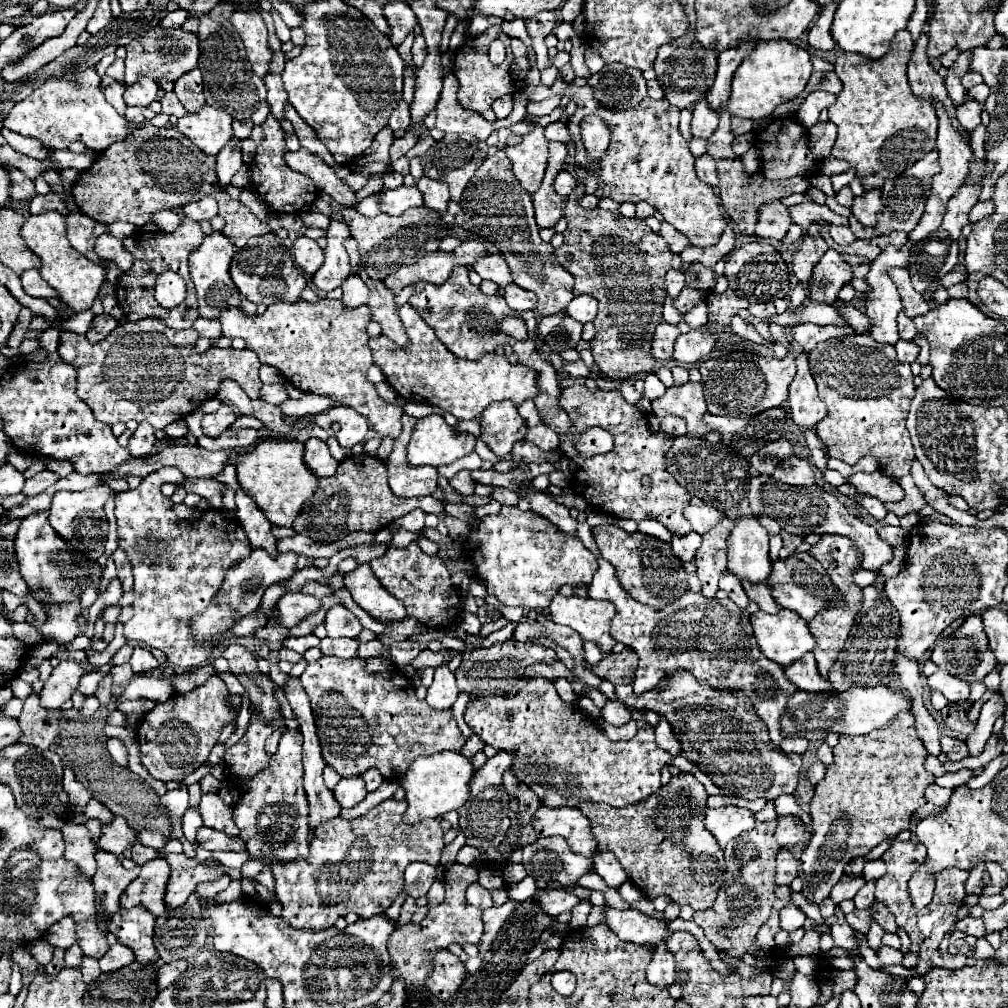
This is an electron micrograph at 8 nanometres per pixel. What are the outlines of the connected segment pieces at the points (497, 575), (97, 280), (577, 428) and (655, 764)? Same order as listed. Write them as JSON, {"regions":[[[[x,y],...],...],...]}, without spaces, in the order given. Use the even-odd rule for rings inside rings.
{"regions":[[[[502,506],[502,510],[498,512],[498,514],[494,514],[494,516],[484,516],[472,530],[470,530],[470,534],[468,534],[468,538],[466,538],[466,542],[464,542],[464,552],[470,556],[470,560],[472,560],[472,564],[476,566],[476,574],[482,578],[482,582],[484,582],[484,586],[486,586],[486,592],[490,592],[490,594],[494,594],[502,604],[506,604],[506,606],[522,606],[522,608],[546,608],[546,606],[550,606],[550,600],[558,594],[558,590],[564,586],[564,584],[568,584],[568,586],[590,586],[590,580],[594,578],[594,568],[598,568],[596,564],[596,556],[590,552],[590,550],[586,550],[584,548],[584,544],[580,542],[580,538],[576,538],[576,536],[568,536],[568,534],[564,534],[564,532],[560,532],[554,524],[550,524],[546,518],[542,518],[542,516],[538,516],[536,512],[522,512],[520,508],[512,508],[512,506]]],[[[42,212],[38,216],[28,216],[20,234],[22,234],[26,246],[42,260],[40,274],[58,292],[58,298],[66,306],[70,306],[74,312],[90,310],[92,302],[96,300],[98,290],[104,282],[104,268],[90,262],[88,258],[82,258],[82,254],[70,246],[68,238],[66,238],[64,216],[58,212]]],[[[573,385],[564,388],[560,394],[560,404],[568,412],[572,430],[560,436],[560,452],[576,464],[576,474],[572,476],[572,488],[580,494],[588,504],[616,518],[632,518],[640,520],[658,520],[664,524],[674,536],[682,538],[692,532],[688,520],[684,518],[684,508],[690,502],[688,492],[674,482],[666,464],[662,464],[664,454],[670,450],[674,434],[666,434],[662,430],[652,430],[644,412],[640,412],[633,404],[628,404],[620,392],[590,392],[585,385]],[[600,426],[614,436],[614,450],[608,454],[598,454],[592,458],[582,458],[572,440],[576,434]],[[642,476],[652,478],[652,486],[642,486]]],[[[530,676],[528,684],[512,698],[492,696],[478,698],[466,706],[464,720],[474,734],[480,736],[484,744],[494,746],[496,750],[512,752],[512,772],[540,798],[544,806],[564,808],[578,806],[580,802],[604,802],[614,808],[630,806],[644,802],[650,794],[660,788],[660,772],[664,766],[672,766],[672,754],[658,748],[654,742],[654,728],[646,726],[628,742],[612,742],[596,726],[594,720],[584,716],[578,706],[566,704],[556,694],[556,688],[544,676]]]]}

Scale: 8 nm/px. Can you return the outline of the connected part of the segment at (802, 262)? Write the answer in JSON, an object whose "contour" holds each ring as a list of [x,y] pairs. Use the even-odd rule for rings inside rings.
{"contour":[[[810,234],[804,236],[804,240],[798,242],[796,254],[794,254],[794,274],[800,282],[808,282],[812,276],[812,268],[816,266],[816,262],[820,260],[820,256],[828,250],[826,240],[822,238],[812,238]]]}

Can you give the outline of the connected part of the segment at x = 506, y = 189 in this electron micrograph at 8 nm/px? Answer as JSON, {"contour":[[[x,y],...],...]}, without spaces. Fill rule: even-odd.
{"contour":[[[498,150],[494,156],[484,158],[478,166],[466,192],[462,192],[460,200],[462,210],[456,214],[456,224],[478,238],[484,238],[496,244],[498,252],[506,256],[506,264],[510,268],[514,284],[534,292],[538,296],[538,312],[542,316],[556,314],[558,310],[566,308],[574,298],[572,286],[574,276],[566,272],[554,258],[552,244],[542,242],[538,234],[538,226],[534,220],[534,206],[530,194],[514,180],[510,158],[504,150]]]}

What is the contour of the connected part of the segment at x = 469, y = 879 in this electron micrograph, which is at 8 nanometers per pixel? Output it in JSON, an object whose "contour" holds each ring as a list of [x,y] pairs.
{"contour":[[[454,864],[446,868],[444,888],[446,898],[436,908],[430,908],[426,918],[420,924],[408,922],[404,926],[396,926],[388,940],[388,952],[392,956],[392,978],[402,978],[406,982],[406,992],[412,990],[426,990],[426,974],[434,968],[434,952],[448,948],[452,942],[456,944],[478,944],[482,936],[482,912],[472,908],[466,902],[466,888],[478,880],[476,866],[462,866]]]}

